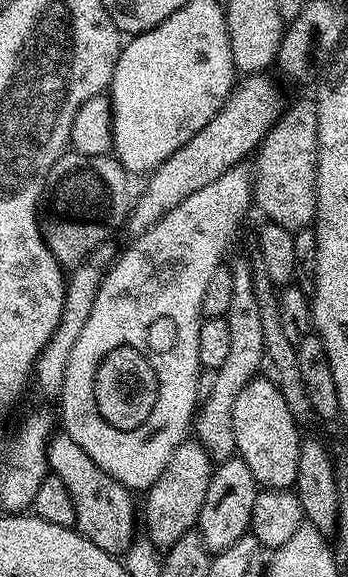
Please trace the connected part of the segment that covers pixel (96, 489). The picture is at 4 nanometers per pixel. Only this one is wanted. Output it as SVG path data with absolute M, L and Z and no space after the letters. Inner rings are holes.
M63 431L57 432L48 442L48 468L51 476L62 479L62 483L66 483L66 491L70 491L70 499L74 501L76 532L83 535L90 543L94 543L94 547L102 547L102 551L113 555L127 554L128 548L138 537L136 533L138 505L137 502L136 505L132 502L133 490L118 483L110 475L106 475L106 471L102 471L102 467L98 467L98 463L94 463L94 459L90 459L90 455L86 455L86 451L82 451L82 447L78 447L78 443L74 443L74 439L70 439L70 435Z

